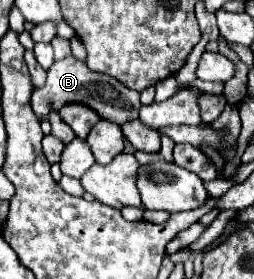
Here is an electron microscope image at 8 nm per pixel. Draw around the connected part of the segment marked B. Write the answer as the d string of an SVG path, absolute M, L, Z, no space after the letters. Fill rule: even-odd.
M68 55L62 61L54 61L54 65L48 69L48 79L42 87L34 87L32 91L32 109L34 115L44 121L50 111L60 111L68 103L82 103L94 109L102 119L122 125L124 121L132 121L132 117L138 117L140 109L140 93L132 93L132 89L124 89L114 77L94 73L86 67L84 61L78 61L74 55Z

